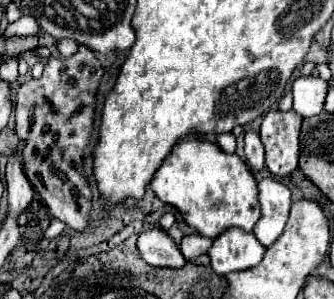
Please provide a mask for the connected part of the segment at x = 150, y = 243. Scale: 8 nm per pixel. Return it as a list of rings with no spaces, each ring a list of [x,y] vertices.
[[[151,227],[139,233],[137,249],[139,249],[139,255],[155,267],[183,267],[185,265],[185,259],[179,247],[171,239],[171,235],[161,227]]]

